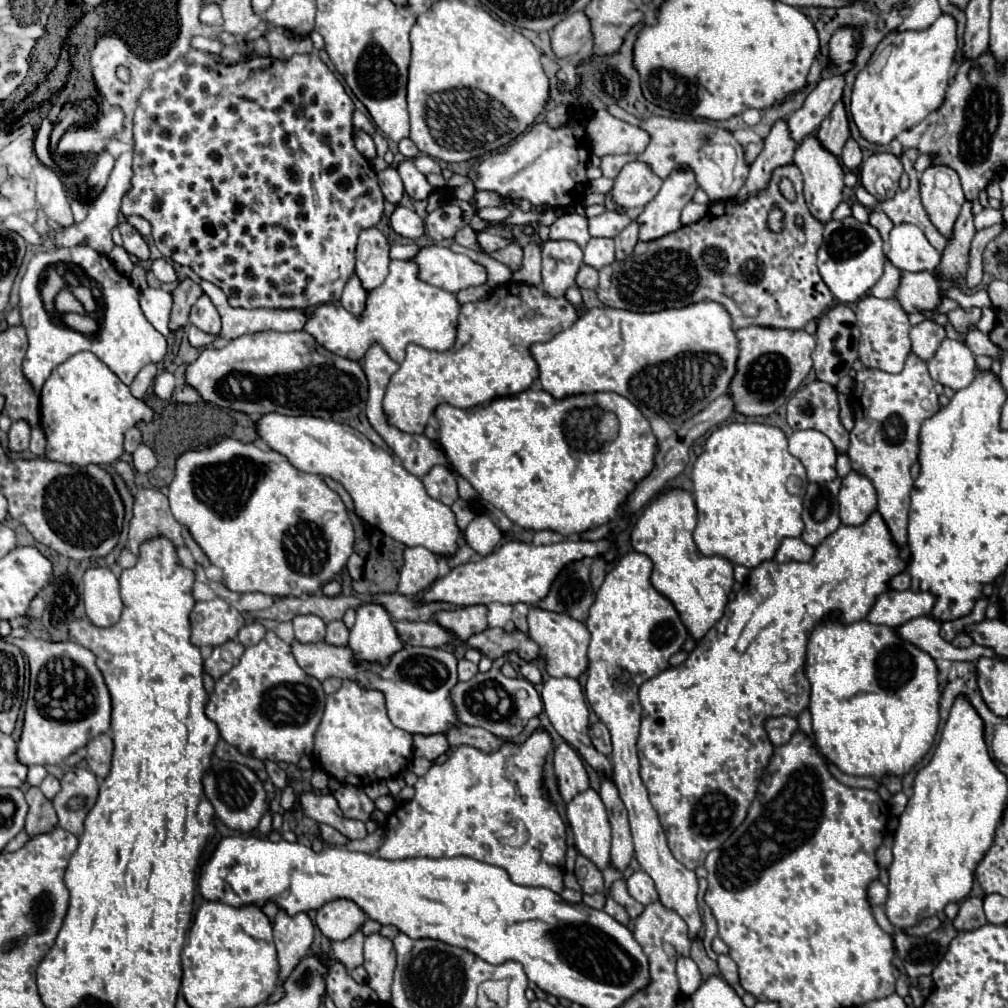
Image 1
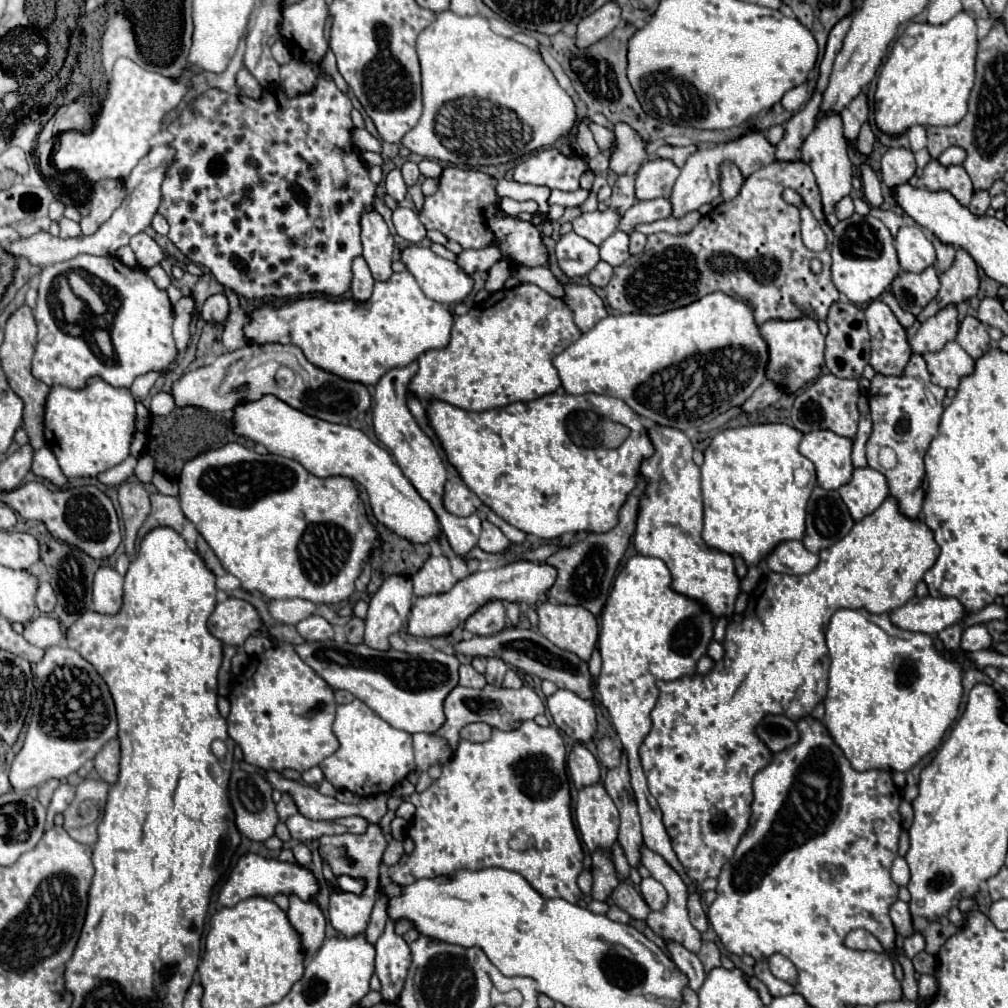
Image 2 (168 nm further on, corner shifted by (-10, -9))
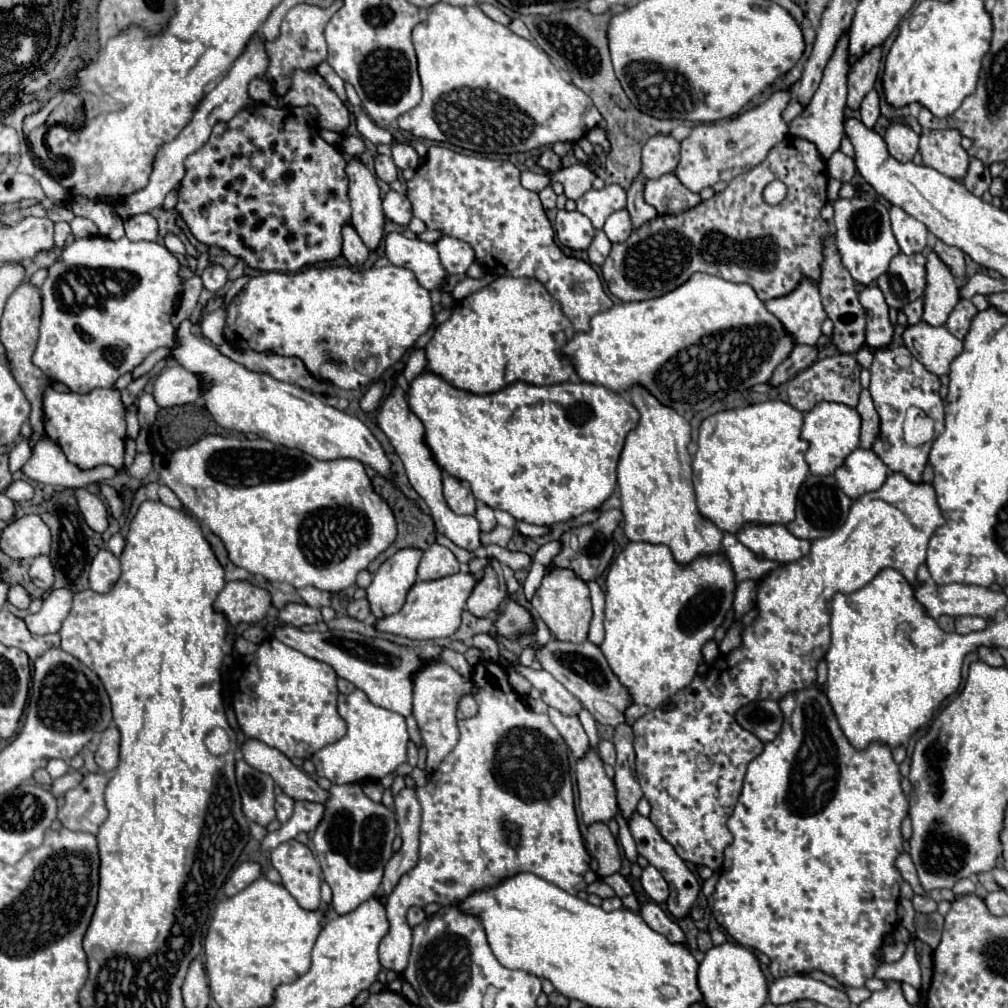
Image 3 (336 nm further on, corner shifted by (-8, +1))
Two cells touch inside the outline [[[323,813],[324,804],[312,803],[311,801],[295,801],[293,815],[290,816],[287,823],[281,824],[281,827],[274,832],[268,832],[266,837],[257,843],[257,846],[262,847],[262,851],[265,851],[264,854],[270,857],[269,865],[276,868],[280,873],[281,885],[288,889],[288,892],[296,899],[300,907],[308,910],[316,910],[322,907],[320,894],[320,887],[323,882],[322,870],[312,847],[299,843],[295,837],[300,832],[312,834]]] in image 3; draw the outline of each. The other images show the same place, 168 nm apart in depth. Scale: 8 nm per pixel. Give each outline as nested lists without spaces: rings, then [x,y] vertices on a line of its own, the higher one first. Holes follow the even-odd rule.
[[[295,801],[293,815],[290,816],[287,823],[281,824],[281,827],[274,832],[268,832],[266,837],[257,843],[257,846],[262,847],[262,851],[265,851],[264,854],[268,854],[281,843],[297,837],[300,832],[312,834],[323,813],[324,804],[312,803],[311,801]]]
[[[296,838],[285,841],[267,854],[269,865],[278,870],[281,885],[300,907],[308,910],[321,908],[320,887],[322,870],[310,845],[299,843]]]

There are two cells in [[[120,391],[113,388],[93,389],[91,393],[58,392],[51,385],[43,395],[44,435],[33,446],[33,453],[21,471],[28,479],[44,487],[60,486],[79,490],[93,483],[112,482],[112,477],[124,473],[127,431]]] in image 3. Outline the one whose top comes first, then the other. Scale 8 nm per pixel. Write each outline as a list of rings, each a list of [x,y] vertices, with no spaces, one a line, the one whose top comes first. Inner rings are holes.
[[[51,385],[43,395],[44,435],[52,439],[66,454],[68,461],[83,470],[95,469],[98,466],[109,466],[117,473],[124,473],[125,445],[127,431],[125,413],[120,391],[113,388],[93,389],[91,393],[58,392]]]
[[[48,436],[33,446],[33,453],[21,468],[28,479],[44,487],[60,486],[79,490],[93,483],[112,482],[112,477],[119,473],[109,466],[98,466],[95,469],[83,470],[68,461],[66,454]]]

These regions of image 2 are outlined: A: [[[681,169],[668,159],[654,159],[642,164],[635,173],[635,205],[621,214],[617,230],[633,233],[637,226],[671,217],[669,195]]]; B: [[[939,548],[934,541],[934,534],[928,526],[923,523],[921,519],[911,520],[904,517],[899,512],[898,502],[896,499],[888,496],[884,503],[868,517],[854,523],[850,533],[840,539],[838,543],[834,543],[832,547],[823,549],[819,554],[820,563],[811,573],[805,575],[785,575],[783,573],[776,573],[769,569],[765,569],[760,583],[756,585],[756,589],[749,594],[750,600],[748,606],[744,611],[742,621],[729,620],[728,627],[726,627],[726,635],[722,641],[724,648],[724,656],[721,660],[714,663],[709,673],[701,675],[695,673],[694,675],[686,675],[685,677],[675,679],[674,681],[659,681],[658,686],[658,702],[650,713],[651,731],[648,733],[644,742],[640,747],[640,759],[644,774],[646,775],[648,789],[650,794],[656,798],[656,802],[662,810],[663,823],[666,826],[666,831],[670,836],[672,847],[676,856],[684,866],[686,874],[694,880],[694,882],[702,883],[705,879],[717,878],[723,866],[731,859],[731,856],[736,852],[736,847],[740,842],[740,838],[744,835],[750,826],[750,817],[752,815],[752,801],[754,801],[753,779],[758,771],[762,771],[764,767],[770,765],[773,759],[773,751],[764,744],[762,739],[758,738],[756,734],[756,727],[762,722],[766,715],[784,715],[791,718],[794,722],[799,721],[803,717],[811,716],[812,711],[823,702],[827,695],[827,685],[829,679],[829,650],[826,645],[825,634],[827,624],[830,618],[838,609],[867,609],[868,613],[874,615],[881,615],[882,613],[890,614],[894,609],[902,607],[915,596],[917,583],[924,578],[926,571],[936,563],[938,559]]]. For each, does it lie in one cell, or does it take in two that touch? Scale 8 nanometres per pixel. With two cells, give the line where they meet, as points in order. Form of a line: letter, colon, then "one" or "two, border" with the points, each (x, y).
A: two, border (668, 198), (651, 198), (637, 202)
B: one

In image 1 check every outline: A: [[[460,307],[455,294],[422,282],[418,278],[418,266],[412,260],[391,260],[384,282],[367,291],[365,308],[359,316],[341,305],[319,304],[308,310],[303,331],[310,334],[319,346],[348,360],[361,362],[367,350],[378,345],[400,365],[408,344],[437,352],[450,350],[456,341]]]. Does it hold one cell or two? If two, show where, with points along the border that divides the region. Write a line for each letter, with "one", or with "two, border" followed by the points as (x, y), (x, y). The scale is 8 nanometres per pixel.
A: one

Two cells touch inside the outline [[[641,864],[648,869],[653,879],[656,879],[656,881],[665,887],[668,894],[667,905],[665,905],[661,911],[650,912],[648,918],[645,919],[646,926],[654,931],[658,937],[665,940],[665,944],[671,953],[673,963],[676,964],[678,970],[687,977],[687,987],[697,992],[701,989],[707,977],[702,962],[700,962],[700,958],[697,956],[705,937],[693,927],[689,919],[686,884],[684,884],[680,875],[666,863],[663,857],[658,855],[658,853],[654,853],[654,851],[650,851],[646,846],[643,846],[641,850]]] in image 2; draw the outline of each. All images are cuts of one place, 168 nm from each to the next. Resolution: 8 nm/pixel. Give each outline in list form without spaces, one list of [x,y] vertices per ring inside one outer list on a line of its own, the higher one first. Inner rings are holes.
[[[643,846],[641,850],[641,864],[648,869],[653,879],[656,879],[656,881],[665,887],[668,894],[667,905],[661,911],[650,912],[648,918],[645,919],[646,926],[654,931],[658,937],[665,940],[665,942],[678,943],[683,945],[688,951],[697,954],[701,949],[705,937],[693,927],[689,919],[686,884],[684,884],[680,875],[666,863],[663,857],[658,855],[658,853],[654,853],[654,851],[650,851],[646,846]]]
[[[665,942],[673,963],[678,966],[678,970],[687,977],[687,987],[697,992],[701,989],[707,977],[702,962],[697,954],[688,951],[683,945],[674,942]]]

